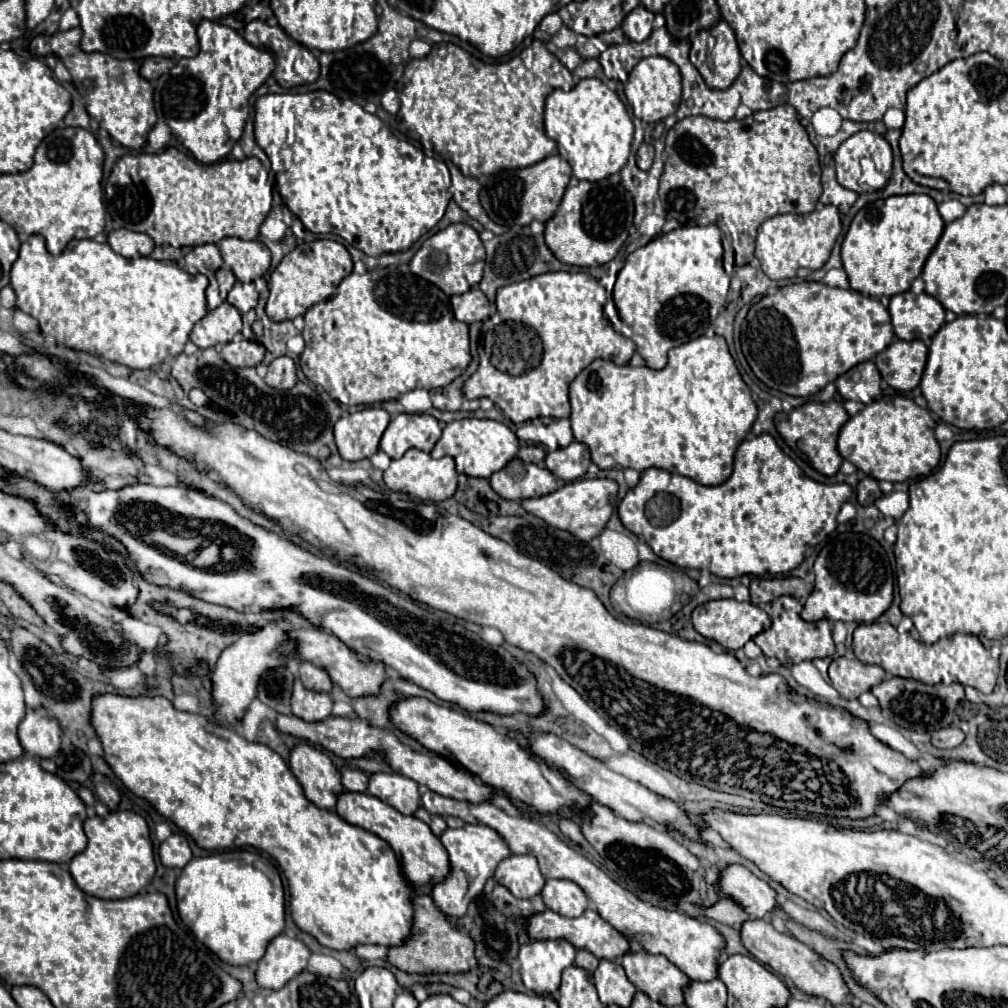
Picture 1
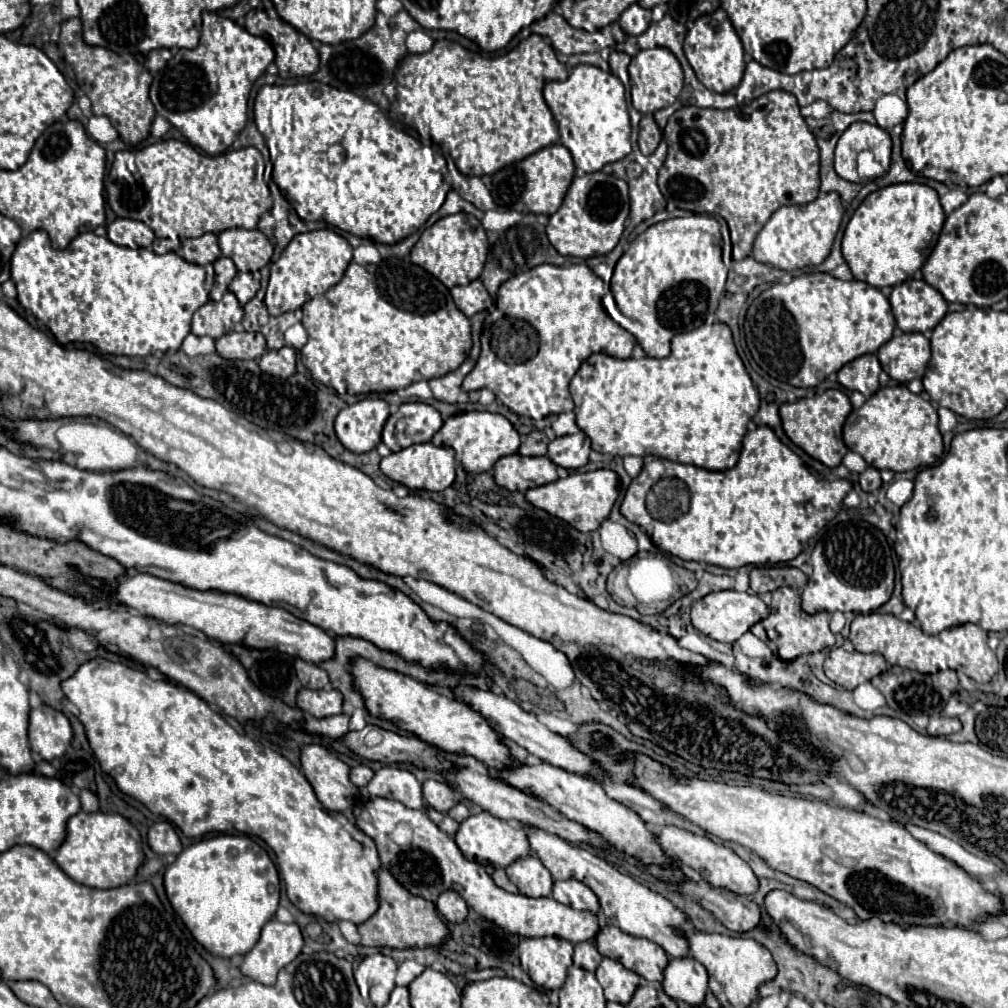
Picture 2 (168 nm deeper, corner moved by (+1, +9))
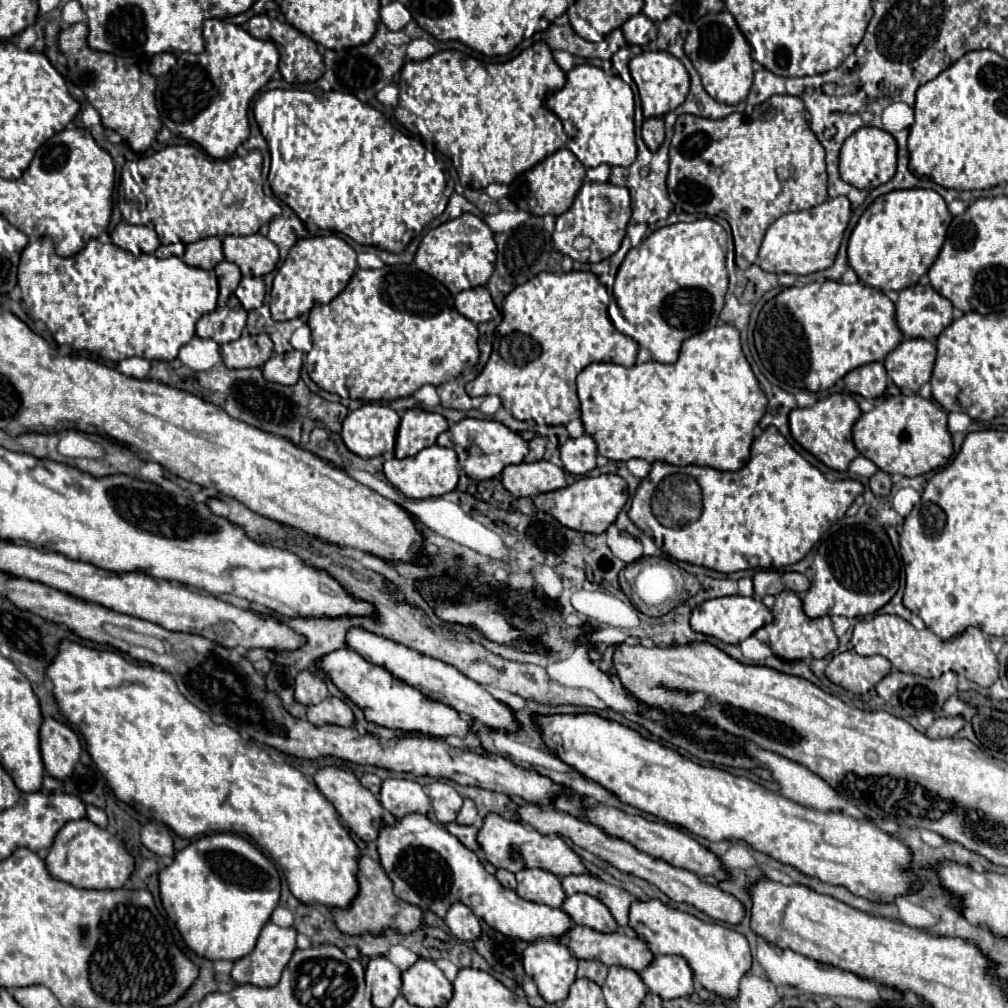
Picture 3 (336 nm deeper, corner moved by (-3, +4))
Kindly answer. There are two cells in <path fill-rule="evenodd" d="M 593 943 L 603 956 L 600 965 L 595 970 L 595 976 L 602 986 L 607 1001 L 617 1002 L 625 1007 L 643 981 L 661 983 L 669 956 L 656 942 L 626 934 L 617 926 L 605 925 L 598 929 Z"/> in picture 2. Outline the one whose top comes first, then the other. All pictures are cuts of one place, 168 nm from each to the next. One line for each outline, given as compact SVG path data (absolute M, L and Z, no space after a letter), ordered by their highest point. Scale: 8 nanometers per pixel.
M605 925L598 929L593 943L596 945L600 955L612 958L612 960L620 962L624 968L633 970L633 972L641 976L642 981L661 983L669 956L656 942L652 942L652 940L647 938L638 938L637 936L632 936L632 934L626 934L626 932L619 930L617 926Z
M602 957L600 965L595 970L595 976L602 986L606 1000L617 1002L624 1007L643 982L639 974L608 957Z

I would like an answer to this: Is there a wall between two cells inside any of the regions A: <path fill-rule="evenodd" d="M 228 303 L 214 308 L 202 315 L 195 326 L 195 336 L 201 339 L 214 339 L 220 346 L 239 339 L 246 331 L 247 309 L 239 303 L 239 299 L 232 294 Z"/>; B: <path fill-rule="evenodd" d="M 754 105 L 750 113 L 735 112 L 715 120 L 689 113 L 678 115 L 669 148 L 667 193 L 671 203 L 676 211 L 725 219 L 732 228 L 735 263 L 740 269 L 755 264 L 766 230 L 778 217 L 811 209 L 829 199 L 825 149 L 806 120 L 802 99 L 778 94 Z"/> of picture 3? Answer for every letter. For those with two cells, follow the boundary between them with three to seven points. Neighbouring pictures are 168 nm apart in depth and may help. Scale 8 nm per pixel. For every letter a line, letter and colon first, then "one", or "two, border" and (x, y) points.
A: one
B: one

